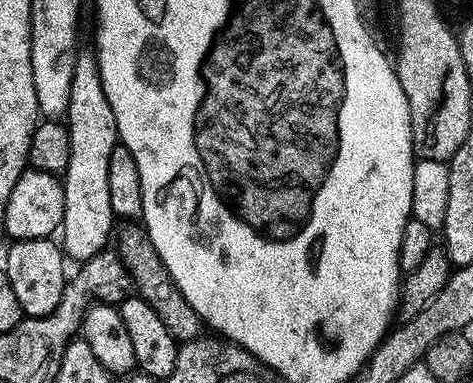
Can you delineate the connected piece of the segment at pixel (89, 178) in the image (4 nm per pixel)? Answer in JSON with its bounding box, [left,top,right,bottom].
[62,54,118,261]

